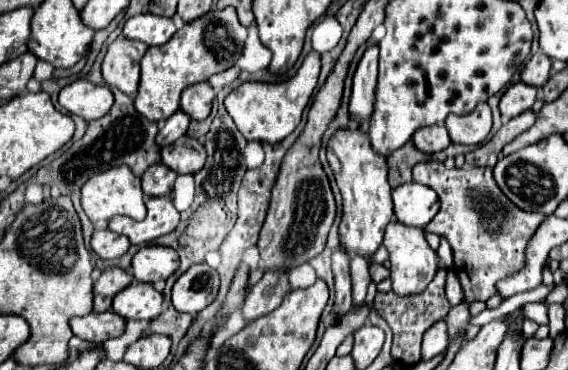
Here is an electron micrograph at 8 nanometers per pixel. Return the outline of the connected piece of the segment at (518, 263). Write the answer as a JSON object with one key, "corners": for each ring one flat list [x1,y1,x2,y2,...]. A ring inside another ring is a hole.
{"corners":[[425,161,413,167,413,181,435,189,441,209,433,221,425,227,431,233,445,235,453,249,455,273,463,287,463,301,449,309,445,323,449,327,449,345,457,335,465,337,471,323,469,305,475,301,487,301,497,293,497,283,509,275,519,273,525,267,527,245,547,215,531,213,515,207,507,195,497,187,491,169,463,165,461,169,447,169,439,161]]}

